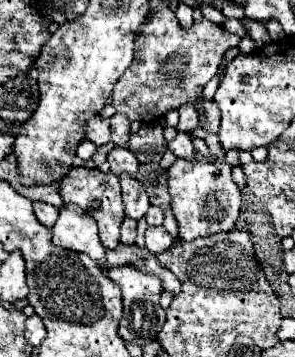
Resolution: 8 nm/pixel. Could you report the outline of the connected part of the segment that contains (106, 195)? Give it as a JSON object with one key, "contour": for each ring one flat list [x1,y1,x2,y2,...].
{"contour":[[71,168,69,174,59,182,59,194,63,200,71,200,79,208,83,208,91,218,95,218,99,226,99,238,101,244,109,250,117,248,119,244,119,230,121,230,121,220,125,218,123,212,123,200,121,200,121,188,119,188,119,178,113,172,101,172,101,170,87,170,87,168]]}

